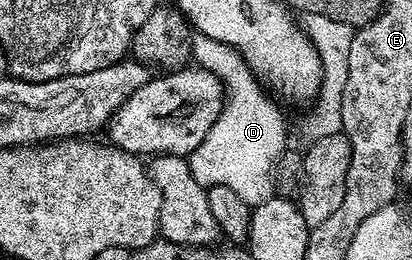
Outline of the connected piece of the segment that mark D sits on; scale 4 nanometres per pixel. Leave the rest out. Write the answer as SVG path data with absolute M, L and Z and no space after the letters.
M192 34L192 60L205 71L214 72L225 87L225 105L208 130L207 137L188 156L195 181L206 189L224 185L239 193L250 207L274 196L272 172L282 151L286 150L285 119L267 98L253 71L236 47L223 45L205 34Z

